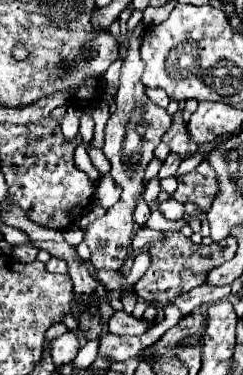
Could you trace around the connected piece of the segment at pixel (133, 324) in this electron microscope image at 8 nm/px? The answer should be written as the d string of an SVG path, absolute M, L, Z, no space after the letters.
M117 311L113 313L113 317L109 319L109 333L113 335L143 335L149 327L153 327L153 323L145 321L143 317L133 317L133 315L127 315L125 311Z

